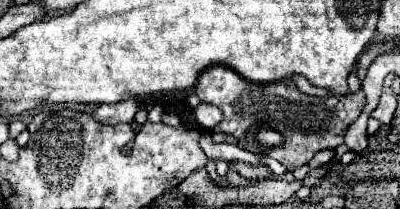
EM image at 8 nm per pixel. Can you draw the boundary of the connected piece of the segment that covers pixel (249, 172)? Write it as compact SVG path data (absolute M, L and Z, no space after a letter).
M231 161L229 165L231 165L231 169L235 169L241 177L245 177L249 181L261 181L261 179L273 177L273 171L265 163L261 163L261 165L249 165L249 163L243 163L243 161Z

